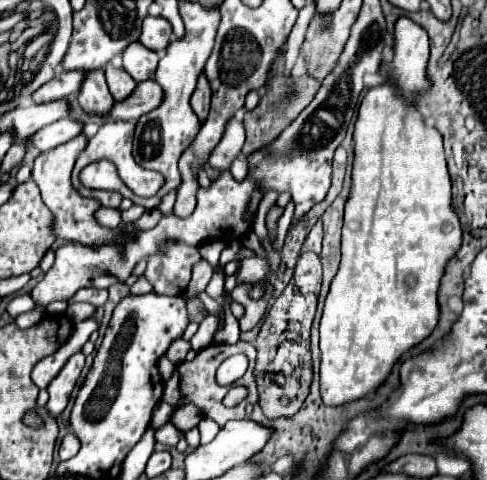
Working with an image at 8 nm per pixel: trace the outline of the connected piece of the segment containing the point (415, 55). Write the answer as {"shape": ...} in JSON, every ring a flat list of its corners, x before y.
{"shape":[[400,17,394,39,394,59,390,65,382,65,384,75,390,75,390,67,394,67,394,83,374,87,366,93,354,129,354,171,350,199,344,211,342,261,330,285,320,321,320,379,326,405,342,405,374,393,380,381,388,377,394,361,432,333,438,317,436,285,440,285,440,273,448,257,454,257,462,245,462,227,452,211,442,137,436,129,426,127,422,115,402,97,404,93,414,95,430,87,426,79,430,55,428,33,408,17]]}

